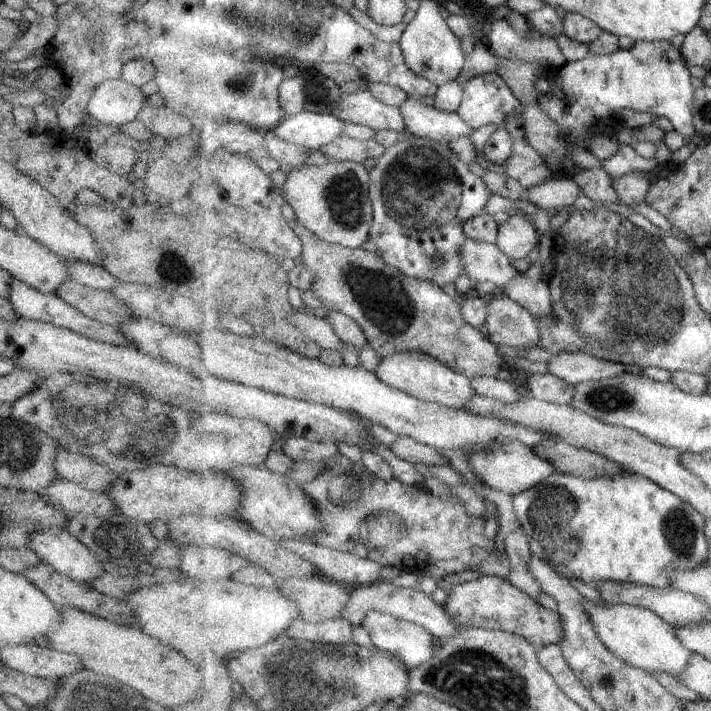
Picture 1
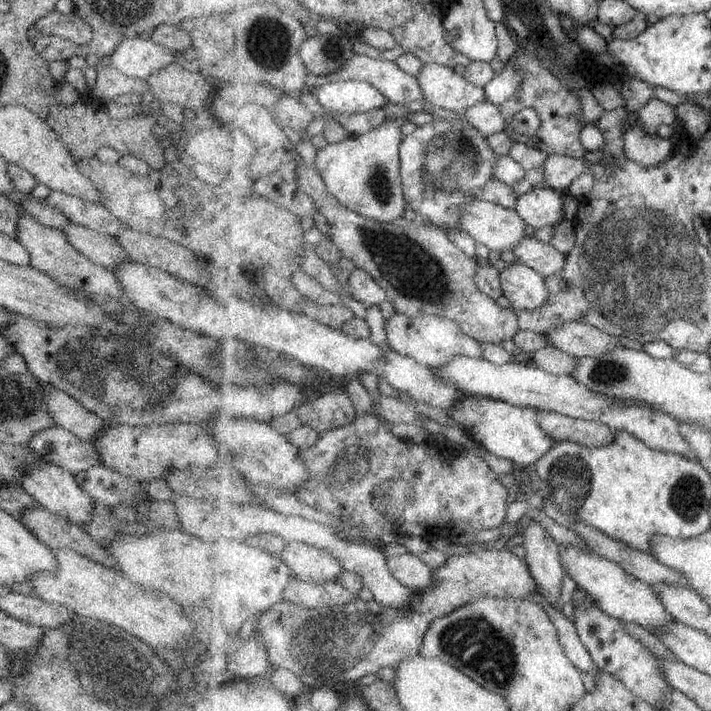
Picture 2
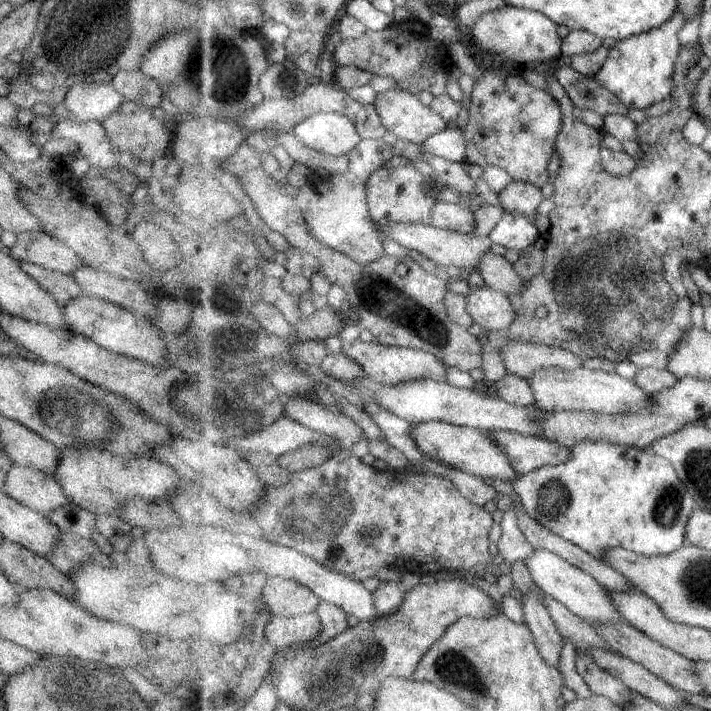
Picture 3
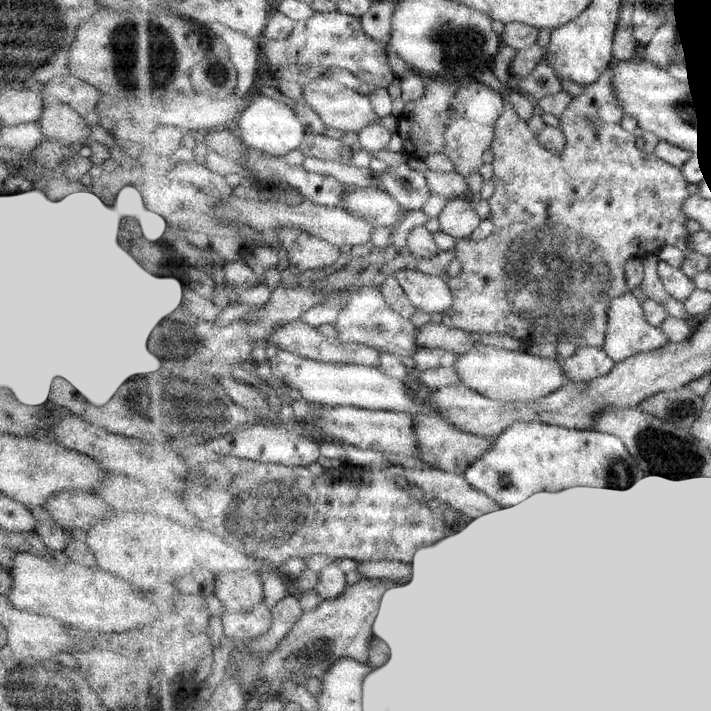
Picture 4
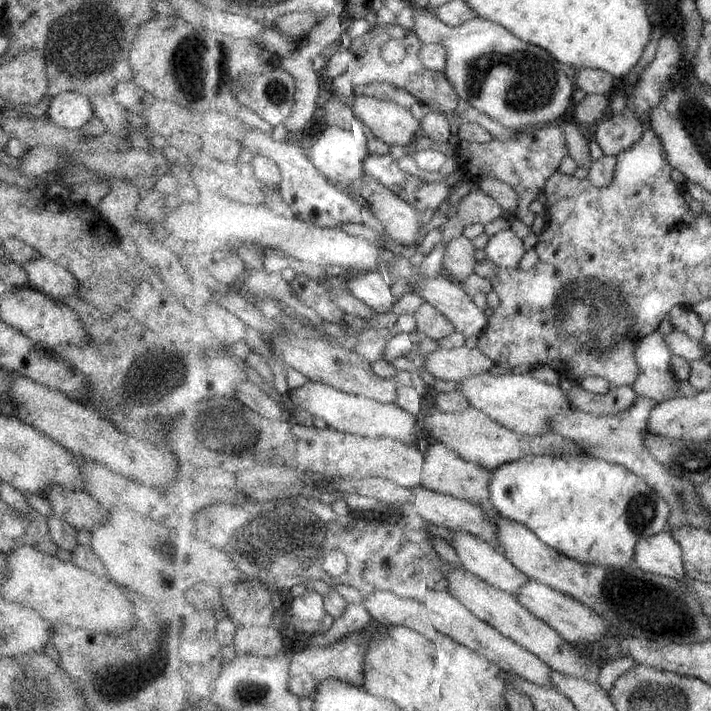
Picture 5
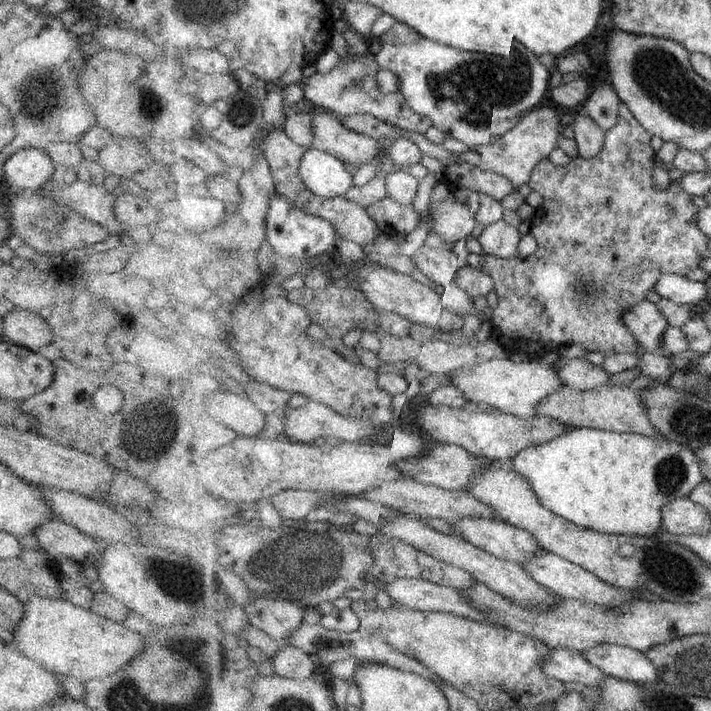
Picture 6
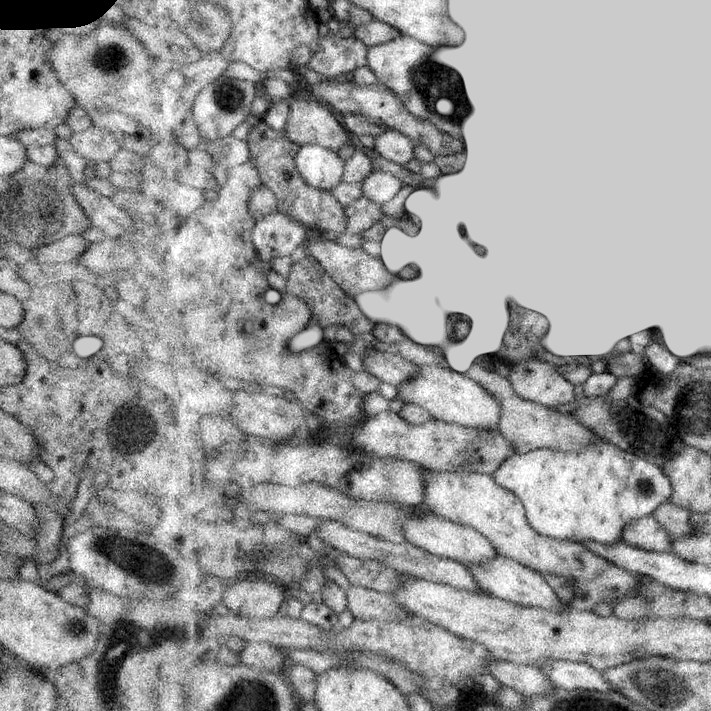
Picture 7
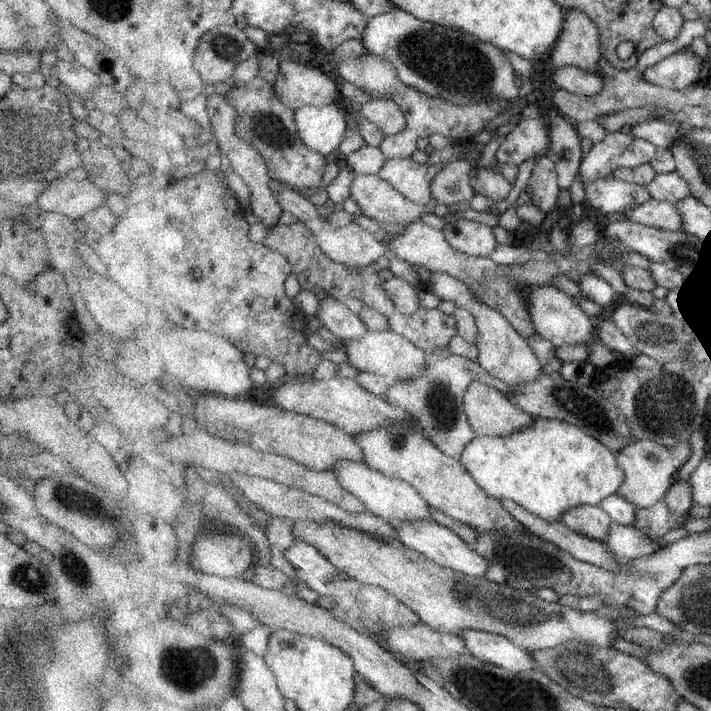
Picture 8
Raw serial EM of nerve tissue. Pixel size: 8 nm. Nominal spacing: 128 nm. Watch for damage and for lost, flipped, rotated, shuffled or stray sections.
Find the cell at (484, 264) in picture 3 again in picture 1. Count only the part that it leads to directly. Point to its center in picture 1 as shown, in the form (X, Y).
(536, 295)

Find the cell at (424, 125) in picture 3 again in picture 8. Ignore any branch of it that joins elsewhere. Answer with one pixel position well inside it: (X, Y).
(298, 85)

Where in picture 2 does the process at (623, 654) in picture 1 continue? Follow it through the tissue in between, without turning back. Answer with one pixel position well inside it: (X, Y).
(622, 597)

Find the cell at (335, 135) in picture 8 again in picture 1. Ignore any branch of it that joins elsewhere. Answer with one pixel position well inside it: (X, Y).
(315, 131)

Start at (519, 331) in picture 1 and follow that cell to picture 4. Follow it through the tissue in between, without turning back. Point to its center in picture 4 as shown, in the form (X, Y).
(432, 294)

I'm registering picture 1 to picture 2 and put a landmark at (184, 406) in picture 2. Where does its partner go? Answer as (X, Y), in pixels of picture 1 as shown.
(165, 447)

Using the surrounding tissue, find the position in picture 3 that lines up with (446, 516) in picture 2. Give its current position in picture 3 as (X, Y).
(431, 547)

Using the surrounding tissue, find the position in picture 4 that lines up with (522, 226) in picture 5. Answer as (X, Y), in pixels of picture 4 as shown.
(472, 194)

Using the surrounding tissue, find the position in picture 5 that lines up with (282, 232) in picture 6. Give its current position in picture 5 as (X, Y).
(300, 209)

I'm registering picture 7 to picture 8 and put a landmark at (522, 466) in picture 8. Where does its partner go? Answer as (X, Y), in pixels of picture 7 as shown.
(560, 482)

